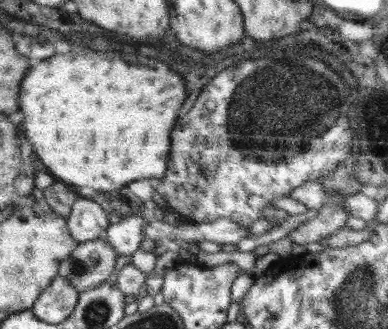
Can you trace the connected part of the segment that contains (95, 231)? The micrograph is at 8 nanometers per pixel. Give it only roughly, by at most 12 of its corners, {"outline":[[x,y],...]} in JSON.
{"outline":[[81,197],[67,217],[78,243],[103,238],[110,226],[95,201]]}

